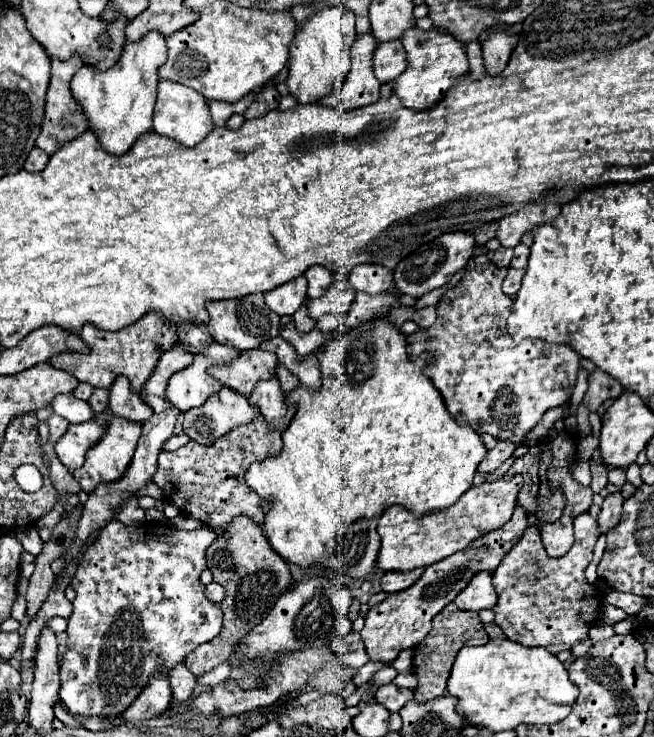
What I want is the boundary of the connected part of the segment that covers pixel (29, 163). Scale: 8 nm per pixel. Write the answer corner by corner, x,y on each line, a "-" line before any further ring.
35,146
35,148
29,152
23,168
25,168
27,172
41,172
41,170
47,166
47,162
49,162
49,156
47,156
41,148

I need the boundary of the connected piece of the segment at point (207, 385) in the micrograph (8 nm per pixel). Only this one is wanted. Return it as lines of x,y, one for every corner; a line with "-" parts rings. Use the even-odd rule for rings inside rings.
217,342
207,346
205,352
195,354
193,362
187,368
175,372
169,378
167,400
183,412
189,408
197,408
199,404
205,404
205,400
221,388
219,380
207,374
207,366
231,360
231,354
233,350
229,346

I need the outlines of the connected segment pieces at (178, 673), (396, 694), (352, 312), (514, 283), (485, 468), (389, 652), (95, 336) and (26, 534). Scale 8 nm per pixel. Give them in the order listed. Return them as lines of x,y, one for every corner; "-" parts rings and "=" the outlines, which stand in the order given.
185,662
177,664
169,672
169,680
171,680
171,690
173,690
173,700
187,702
193,696
193,690
195,690
195,684
197,684
197,676
185,666
=
387,684
387,686
381,686
375,694
375,700
379,704
383,704
391,714
393,712
399,712
409,700
413,698
413,692
409,688
399,688
395,684
=
359,292
347,312
347,318
345,318
345,326
347,328
353,328
353,326
359,326
361,322
367,322
375,316
383,316
387,314
393,304
397,302
397,298
393,294
379,294
379,296
367,296
363,292
=
509,268
507,278
503,280
503,292
507,296
515,296
515,292
521,288
521,280
523,280
523,270
513,270
=
499,440
497,446
493,450
487,452
487,456
483,458
483,462
479,464
479,472
493,472
497,470
513,452
515,452
515,444
513,442
507,442
507,440
=
515,508
507,524
479,536
467,548
447,556
445,560
439,560
427,566
423,576
411,588
393,592
383,602
371,606
365,616
365,626
361,630
369,658
391,664
401,650
415,648
429,634
431,620
435,618
435,614
439,614
449,602
453,602
455,596
471,582
475,574
479,572
493,574
497,570
507,548
511,548
511,544
523,534
523,528
527,528
527,524
529,522
527,522
527,514
523,512
523,508
=
147,312
143,318
139,318
135,324
125,326
121,330
109,332
101,330
95,324
85,324
81,328
83,342
91,348
89,354
81,352
61,352
53,356
49,362
55,368
71,372
79,382
89,382
91,386
109,388
117,376
127,376
131,382
131,388
135,392
141,392
143,384
147,382
147,376
153,372
159,356
175,346
175,330
165,322
165,316
161,312
=
31,526
31,528
25,528
25,530
19,530
15,536
17,536
19,542
23,544
23,548
25,548
27,552
31,552
33,556
37,556
37,554
43,550
43,540
39,538
39,534
37,534
37,530
35,530
33,526

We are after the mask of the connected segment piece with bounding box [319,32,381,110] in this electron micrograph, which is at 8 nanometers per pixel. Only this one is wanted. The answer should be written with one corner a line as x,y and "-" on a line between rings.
365,32
355,38
351,46
351,70
337,92
319,100
323,106
341,106
343,110
351,110
379,100
381,82
375,78
371,64
377,44
379,40
373,32

